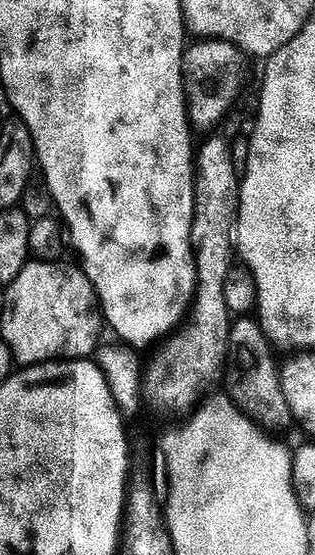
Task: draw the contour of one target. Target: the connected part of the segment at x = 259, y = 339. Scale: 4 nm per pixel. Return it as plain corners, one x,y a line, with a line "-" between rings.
235,319
230,325
226,343
224,392
232,403
259,428
270,434
278,434
274,432
284,431
289,424
292,424
292,417
288,410
288,402
284,398
284,390
280,386
278,377
280,364
277,359
274,361
273,351
275,352
275,349
262,333
257,319

